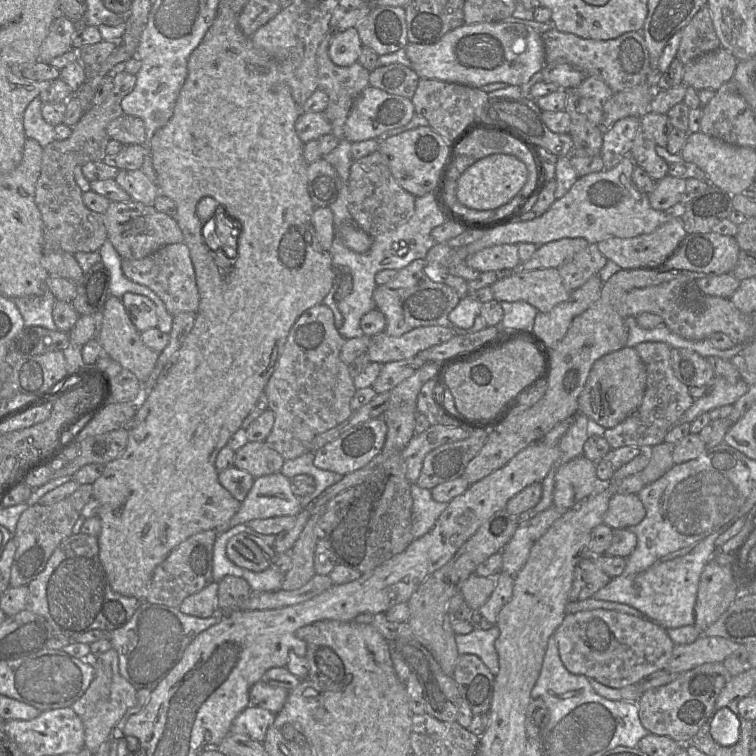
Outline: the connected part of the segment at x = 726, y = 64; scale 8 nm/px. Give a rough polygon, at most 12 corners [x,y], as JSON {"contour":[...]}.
{"contour":[[722,47],[684,65],[683,84],[717,91],[738,62]]}

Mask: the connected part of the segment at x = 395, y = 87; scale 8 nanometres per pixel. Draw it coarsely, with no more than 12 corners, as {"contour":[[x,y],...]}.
{"contour":[[393,63],[370,71],[369,85],[410,99],[420,77]]}

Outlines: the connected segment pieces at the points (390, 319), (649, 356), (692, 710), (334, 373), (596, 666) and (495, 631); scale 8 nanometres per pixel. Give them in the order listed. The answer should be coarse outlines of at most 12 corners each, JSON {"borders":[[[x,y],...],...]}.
{"borders":[[[425,259],[397,271],[373,292],[385,333],[401,336],[422,326],[454,335],[488,327],[449,321],[460,301],[452,287],[424,273]],[[663,342],[635,347],[647,378],[639,408],[604,438],[654,447],[693,405]],[[706,663],[641,694],[642,725],[690,743],[732,678]],[[324,304],[290,329],[265,387],[284,460],[353,413]],[[566,613],[569,672],[612,688],[665,669],[675,646],[646,617]],[[499,628],[456,635],[459,655],[478,656],[496,676]]]}

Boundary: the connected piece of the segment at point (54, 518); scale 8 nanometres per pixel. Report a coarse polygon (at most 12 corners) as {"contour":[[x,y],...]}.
{"contour":[[93,486],[20,515],[10,587],[27,586],[73,534]]}

